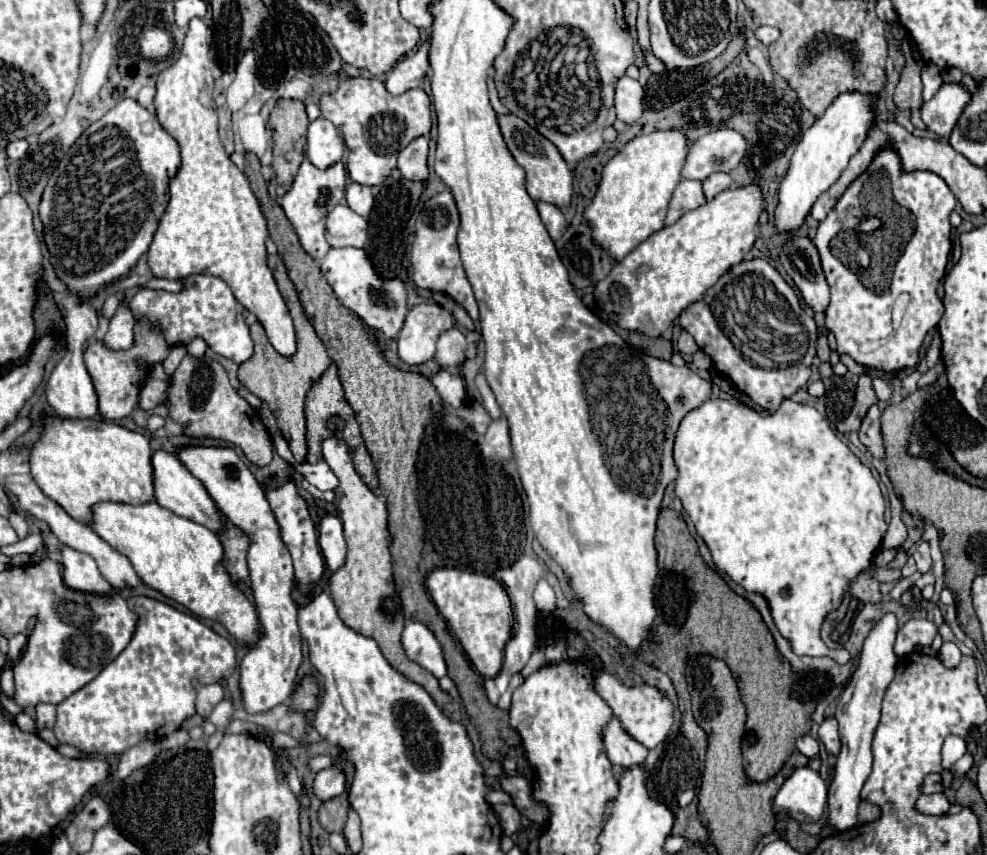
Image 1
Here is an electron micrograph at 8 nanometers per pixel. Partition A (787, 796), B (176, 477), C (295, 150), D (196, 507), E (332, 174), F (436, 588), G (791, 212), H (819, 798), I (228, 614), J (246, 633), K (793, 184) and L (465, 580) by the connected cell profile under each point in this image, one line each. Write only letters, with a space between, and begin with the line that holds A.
A H
B D
C
E
F L
G K
I J

